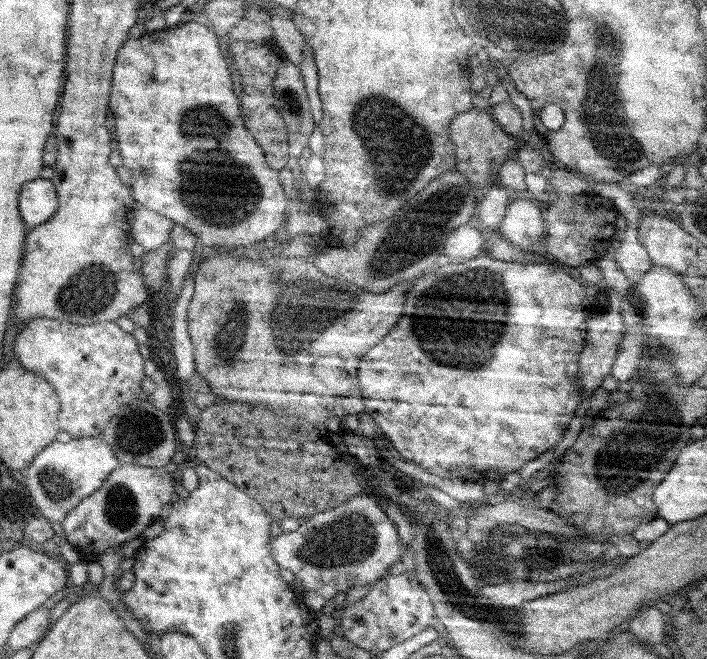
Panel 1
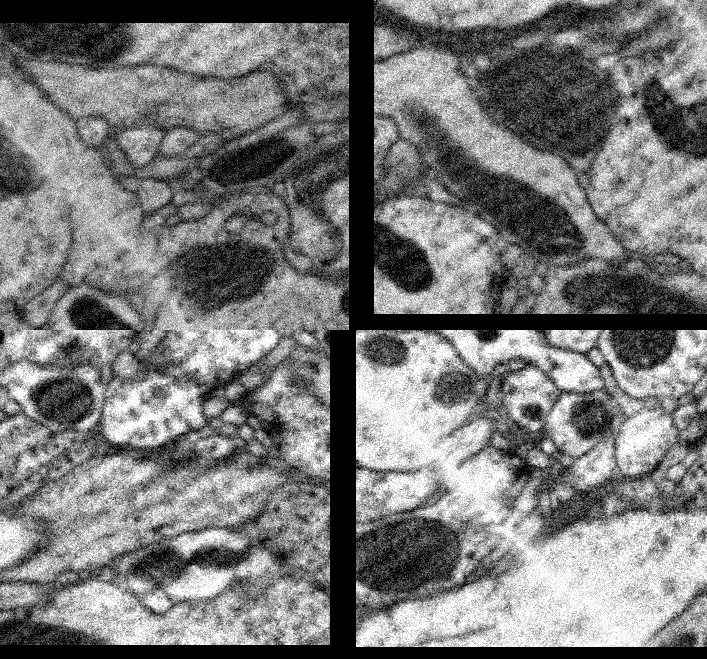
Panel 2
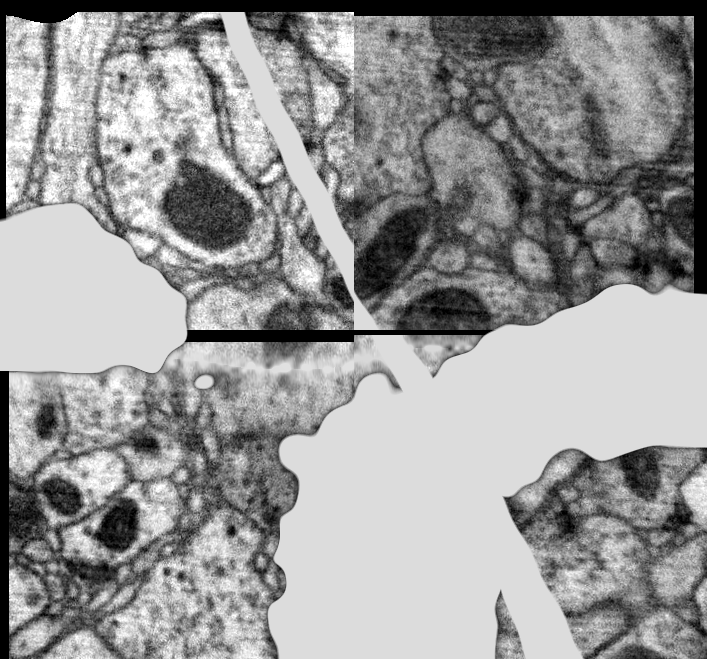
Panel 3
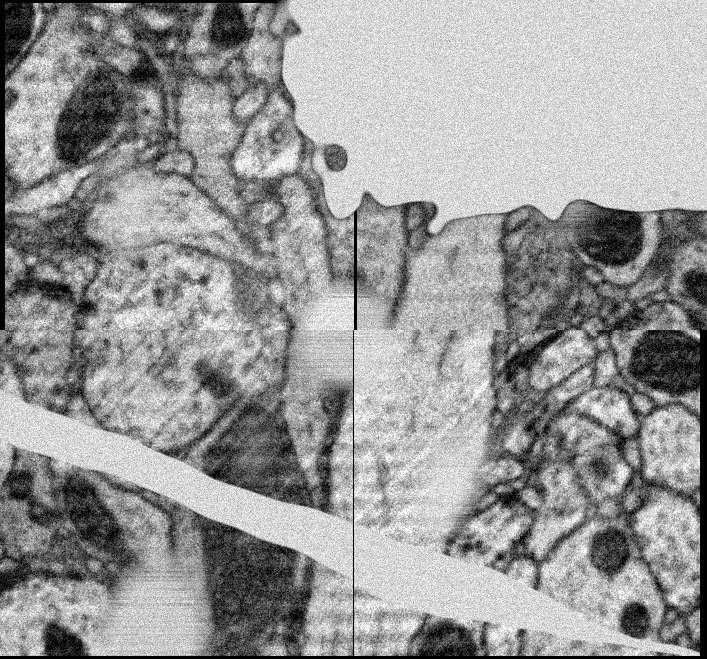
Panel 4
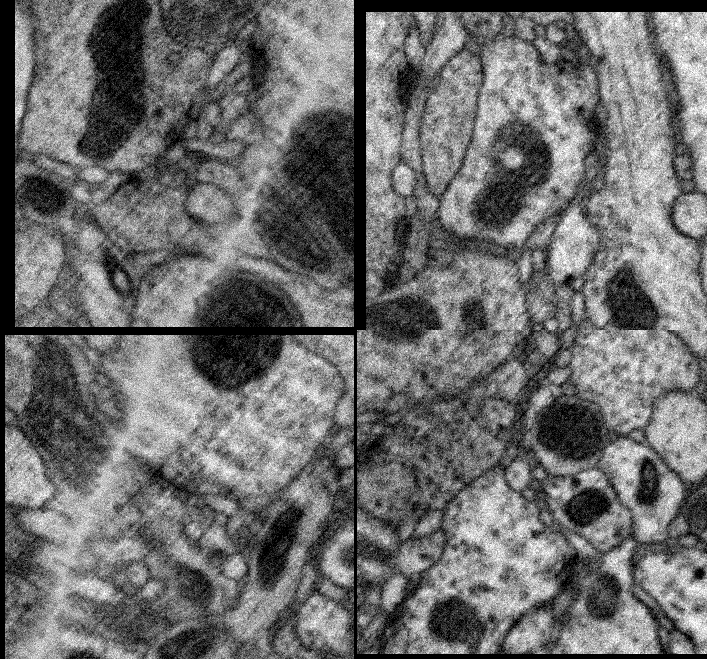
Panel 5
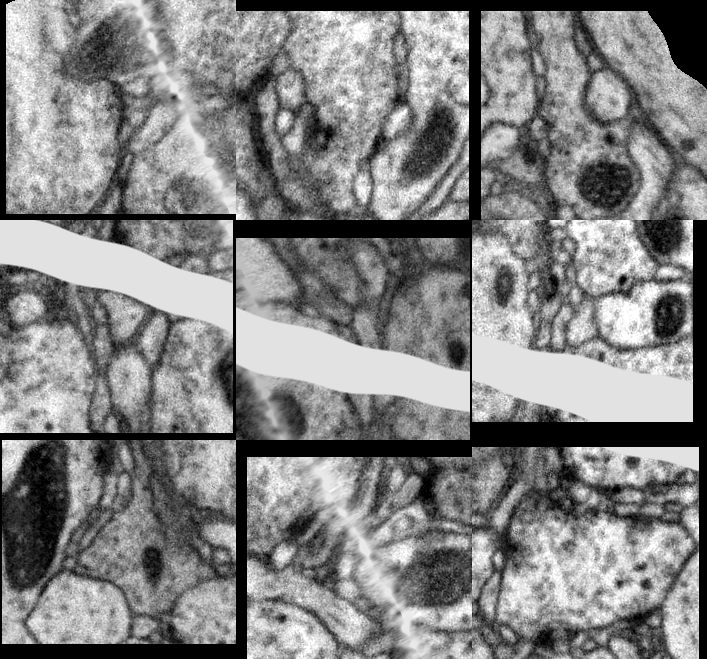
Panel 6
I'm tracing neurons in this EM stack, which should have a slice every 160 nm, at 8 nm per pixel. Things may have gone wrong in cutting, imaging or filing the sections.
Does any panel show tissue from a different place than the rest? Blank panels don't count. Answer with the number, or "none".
none

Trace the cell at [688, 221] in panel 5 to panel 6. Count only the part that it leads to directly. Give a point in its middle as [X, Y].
[606, 95]

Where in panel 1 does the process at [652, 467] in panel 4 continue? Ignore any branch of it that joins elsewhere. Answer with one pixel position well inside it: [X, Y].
[25, 415]

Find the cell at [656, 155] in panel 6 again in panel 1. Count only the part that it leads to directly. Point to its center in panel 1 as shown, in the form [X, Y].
[97, 368]

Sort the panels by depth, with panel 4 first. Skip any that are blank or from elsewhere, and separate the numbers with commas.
4, 2, 5, 1, 3, 6

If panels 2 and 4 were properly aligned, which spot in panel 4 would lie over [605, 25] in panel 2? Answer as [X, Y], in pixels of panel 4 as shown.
[323, 444]

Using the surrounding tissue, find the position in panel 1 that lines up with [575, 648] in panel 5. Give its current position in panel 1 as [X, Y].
[131, 647]

